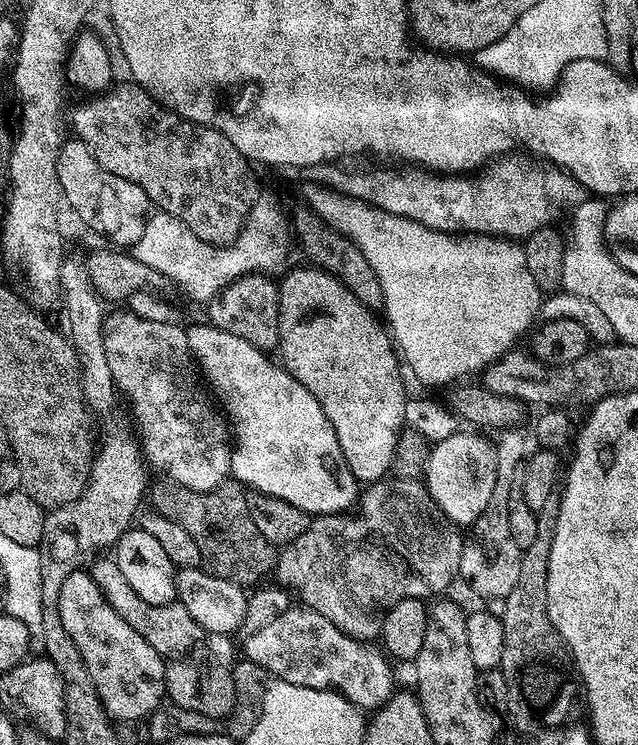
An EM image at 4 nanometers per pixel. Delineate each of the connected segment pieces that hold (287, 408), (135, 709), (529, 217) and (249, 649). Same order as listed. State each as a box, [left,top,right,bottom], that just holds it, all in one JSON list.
[[187,322,358,508],[58,570,166,721],[302,155,589,238],[243,606,398,710]]

